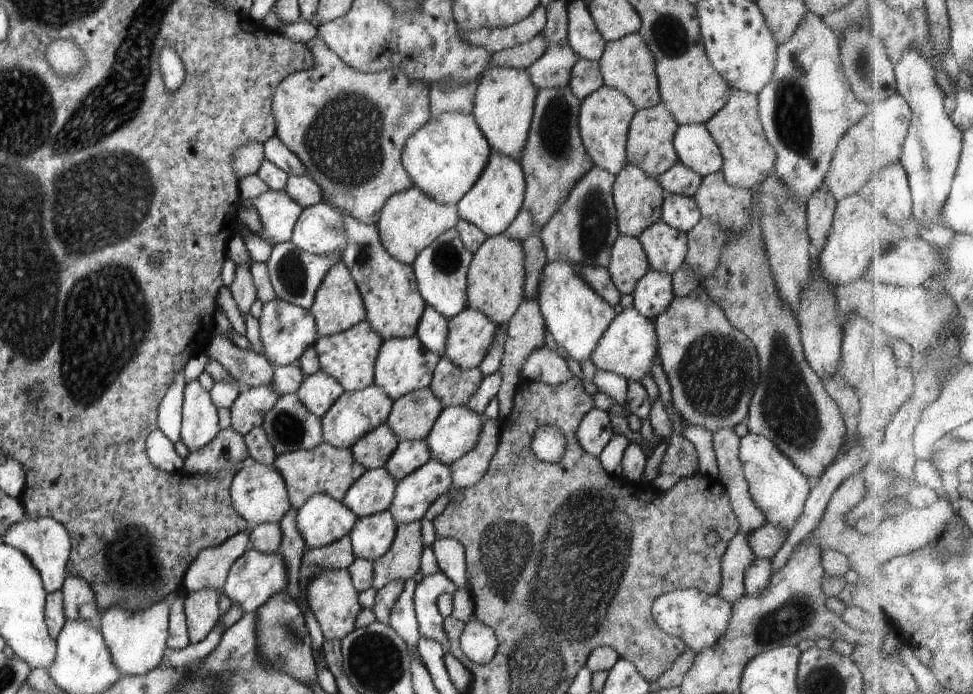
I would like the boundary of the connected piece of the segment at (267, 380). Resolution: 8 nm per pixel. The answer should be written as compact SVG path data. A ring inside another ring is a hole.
M214 335L206 348L207 355L237 379L245 388L270 385L274 367L262 354L240 349L220 335Z

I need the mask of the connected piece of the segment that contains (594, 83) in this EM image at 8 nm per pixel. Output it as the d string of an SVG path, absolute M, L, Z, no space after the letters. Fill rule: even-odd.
M578 58L571 68L568 85L580 100L591 95L604 85L599 62Z

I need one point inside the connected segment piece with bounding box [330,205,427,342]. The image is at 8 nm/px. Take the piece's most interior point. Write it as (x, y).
(393, 305)

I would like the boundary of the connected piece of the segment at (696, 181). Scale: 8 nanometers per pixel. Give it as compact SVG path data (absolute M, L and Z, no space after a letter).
M680 160L663 172L656 180L664 192L693 197L702 182L702 177Z

